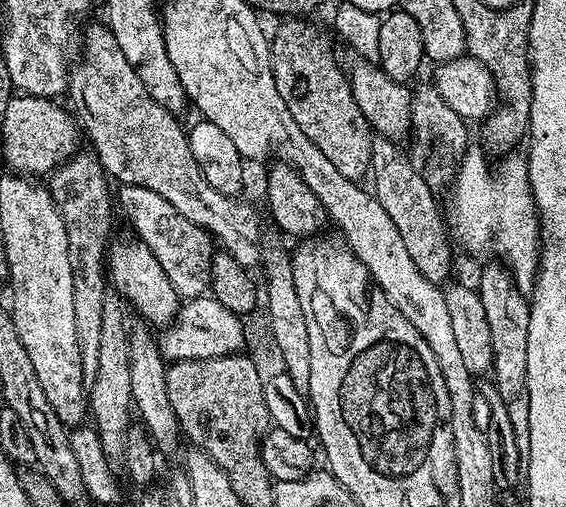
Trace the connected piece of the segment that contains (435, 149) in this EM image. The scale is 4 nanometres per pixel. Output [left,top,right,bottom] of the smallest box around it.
[410,83,469,190]

